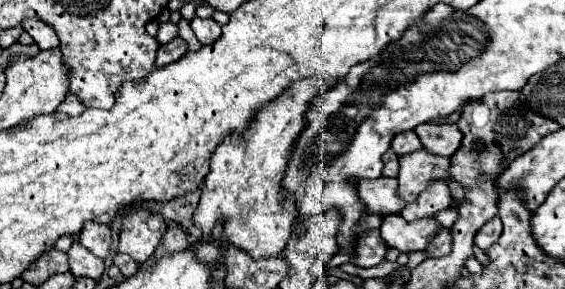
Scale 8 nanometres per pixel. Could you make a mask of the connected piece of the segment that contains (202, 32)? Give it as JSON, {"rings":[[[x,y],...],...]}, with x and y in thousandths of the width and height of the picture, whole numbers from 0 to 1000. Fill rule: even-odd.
{"rings":[[[347,59],[336,80],[336,93],[347,114],[354,149],[368,156],[368,149],[375,149],[375,142],[382,142],[389,128],[389,87],[379,66],[354,66],[354,59]]]}

